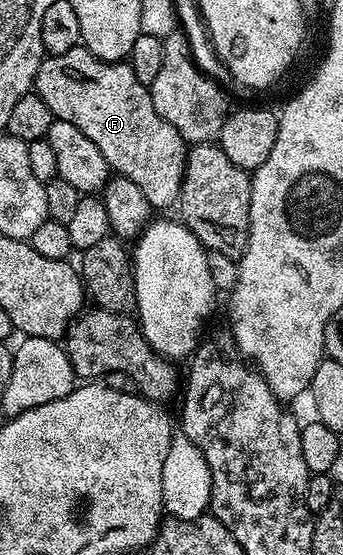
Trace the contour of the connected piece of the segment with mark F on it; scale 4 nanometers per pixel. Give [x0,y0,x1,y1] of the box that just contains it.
[33,46,188,209]

